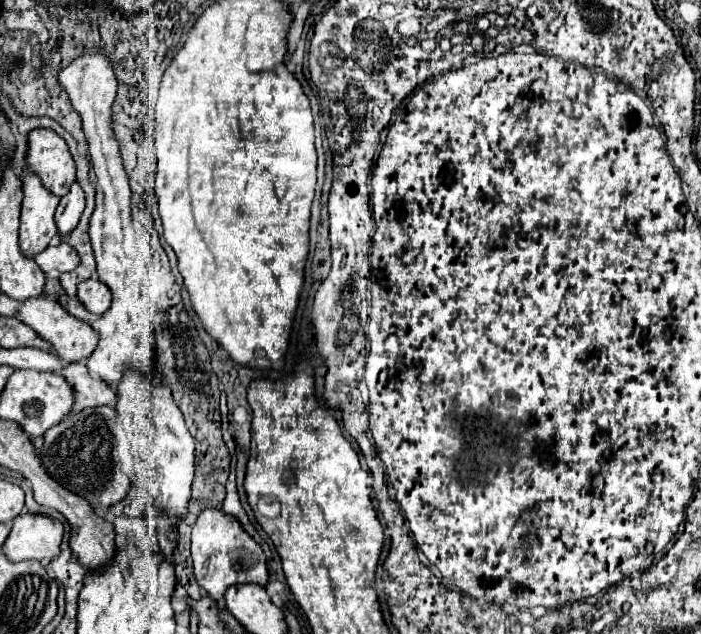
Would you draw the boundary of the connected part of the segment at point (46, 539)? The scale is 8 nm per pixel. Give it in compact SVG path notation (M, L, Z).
M19 515L13 519L11 533L1 551L9 561L41 561L59 555L63 525L45 515Z

